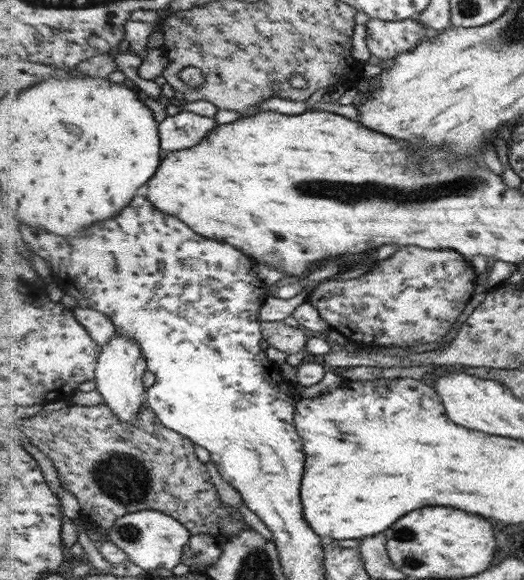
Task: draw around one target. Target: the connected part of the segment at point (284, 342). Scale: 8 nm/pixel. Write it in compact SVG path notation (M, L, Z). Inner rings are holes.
M264 321L262 336L269 345L284 351L287 355L296 354L306 347L306 335L299 327L290 327L283 321Z

